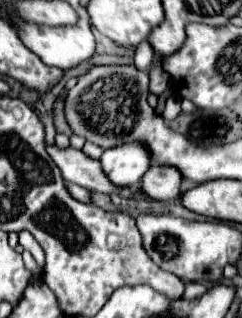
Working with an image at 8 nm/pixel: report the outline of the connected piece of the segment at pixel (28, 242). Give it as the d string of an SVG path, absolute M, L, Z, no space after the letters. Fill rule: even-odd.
M27 230L20 232L20 244L24 246L24 250L30 250L30 252L34 254L34 260L38 262L38 266L40 266L40 270L42 270L42 268L44 268L44 252L42 252L40 244L30 236L30 232Z

